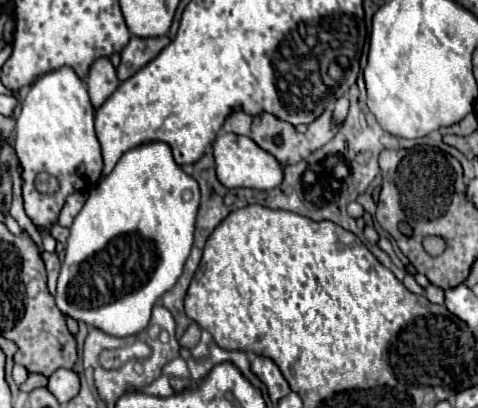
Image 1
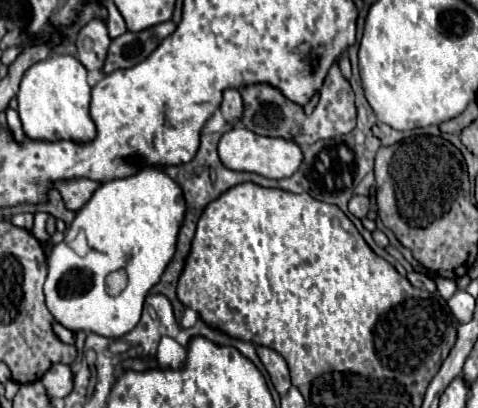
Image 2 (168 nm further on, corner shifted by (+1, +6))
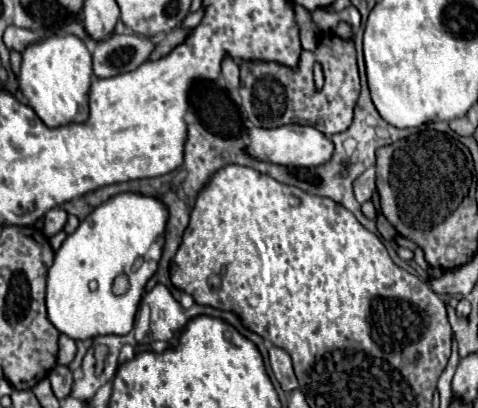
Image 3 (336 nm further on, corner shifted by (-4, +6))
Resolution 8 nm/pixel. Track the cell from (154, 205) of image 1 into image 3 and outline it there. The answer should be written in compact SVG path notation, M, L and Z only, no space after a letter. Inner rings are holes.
M118 194L100 204L56 252L56 260L48 270L48 320L72 340L128 334L134 328L144 286L158 268L166 220L164 204L140 194ZM116 276L128 276L130 290L114 294L112 284ZM90 282L96 282L96 290L90 290Z

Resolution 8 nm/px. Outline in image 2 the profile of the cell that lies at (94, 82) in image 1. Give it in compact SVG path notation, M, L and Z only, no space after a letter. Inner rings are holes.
M91 20L79 30L79 36L75 40L79 62L87 70L103 70L107 50L109 50L109 36L107 36L107 26L103 20Z

